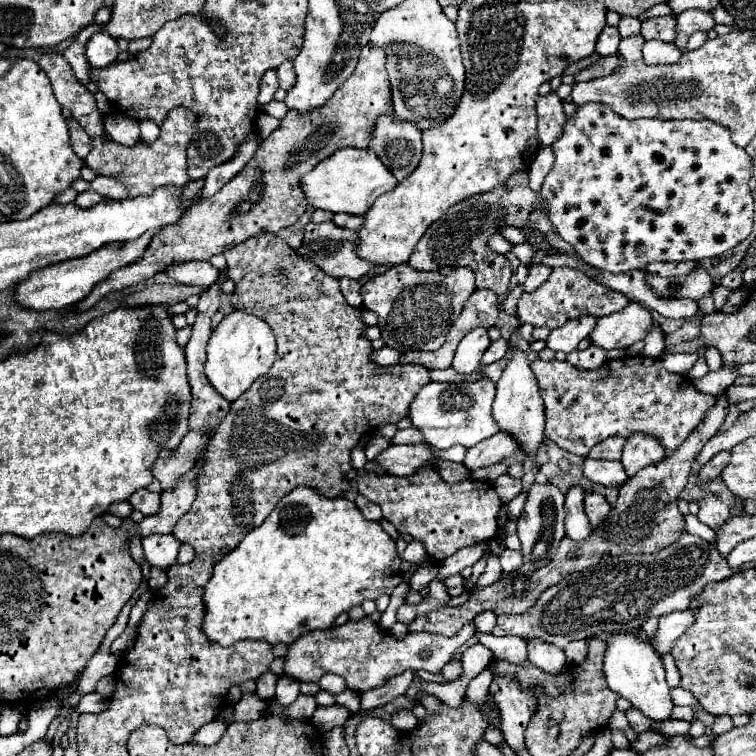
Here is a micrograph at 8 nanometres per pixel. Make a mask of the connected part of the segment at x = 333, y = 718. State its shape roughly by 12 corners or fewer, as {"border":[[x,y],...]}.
{"border":[[340,705],[318,707],[310,719],[322,733],[344,725],[350,711]]}

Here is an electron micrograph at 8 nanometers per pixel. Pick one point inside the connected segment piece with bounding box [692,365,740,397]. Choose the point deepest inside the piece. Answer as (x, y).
(715, 382)

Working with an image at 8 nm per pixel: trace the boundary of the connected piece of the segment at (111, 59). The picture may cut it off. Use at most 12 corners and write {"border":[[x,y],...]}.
{"border":[[96,33],[86,55],[92,67],[108,67],[118,59],[116,39]]}

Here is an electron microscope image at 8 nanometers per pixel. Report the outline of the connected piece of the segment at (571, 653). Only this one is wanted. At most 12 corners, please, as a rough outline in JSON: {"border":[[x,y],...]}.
{"border":[[586,641],[568,643],[568,665],[580,665],[588,655]]}

